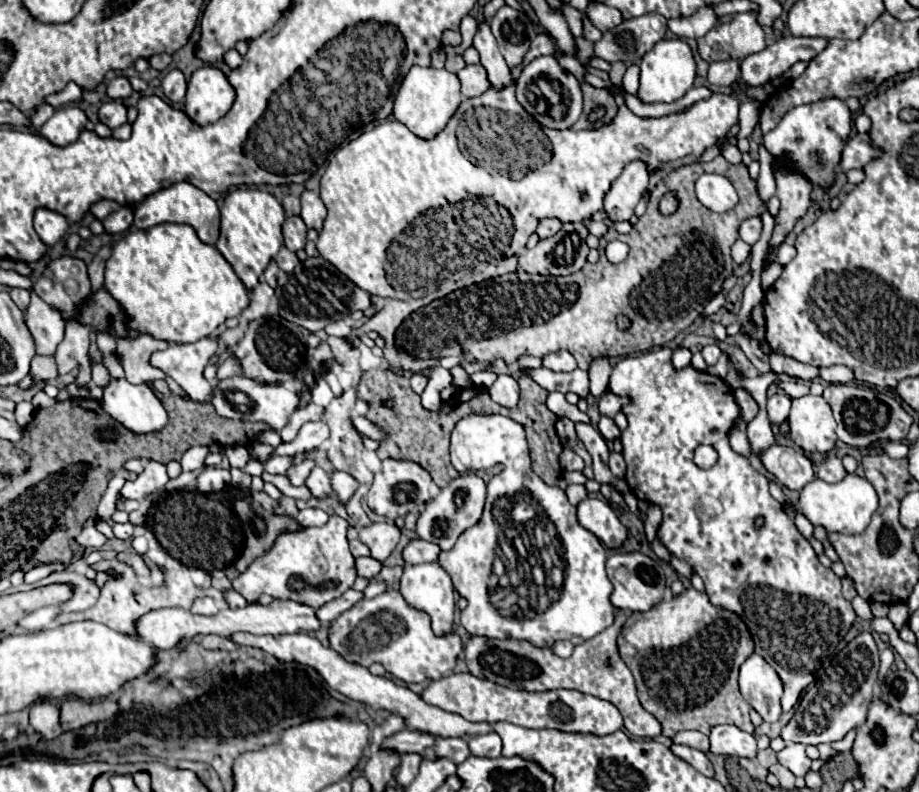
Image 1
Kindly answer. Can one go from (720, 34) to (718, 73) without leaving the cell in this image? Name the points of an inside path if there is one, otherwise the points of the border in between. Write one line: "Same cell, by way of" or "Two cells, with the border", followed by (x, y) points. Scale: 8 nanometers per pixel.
Two cells, with the border (709, 64), (713, 63), (714, 61), (725, 61), (728, 59), (735, 59), (736, 61), (740, 62)

